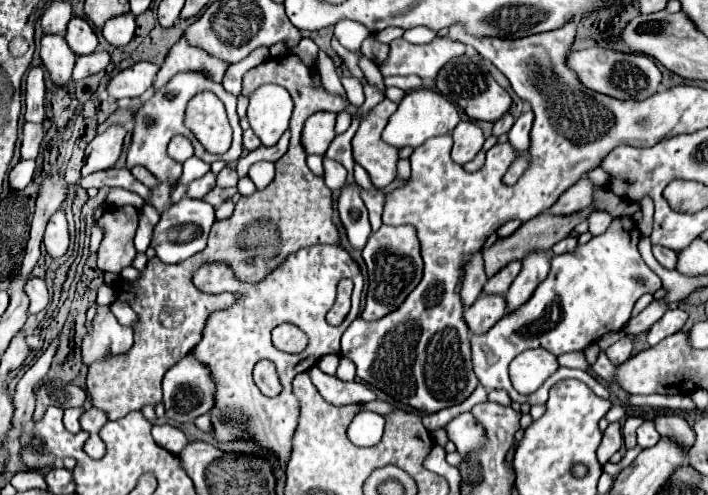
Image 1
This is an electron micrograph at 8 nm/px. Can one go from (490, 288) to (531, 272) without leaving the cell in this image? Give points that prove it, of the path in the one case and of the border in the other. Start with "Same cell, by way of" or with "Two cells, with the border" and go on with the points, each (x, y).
Two cells, with the border (505, 295), (507, 293), (507, 290), (509, 290), (509, 288), (511, 287), (513, 280), (521, 271), (522, 261)

